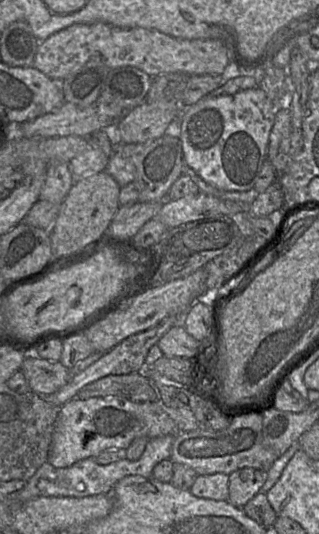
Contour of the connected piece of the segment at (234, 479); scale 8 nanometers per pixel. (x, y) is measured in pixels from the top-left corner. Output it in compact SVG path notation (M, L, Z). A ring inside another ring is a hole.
M243 468L228 475L228 501L233 506L242 508L260 492L267 479L267 471Z

